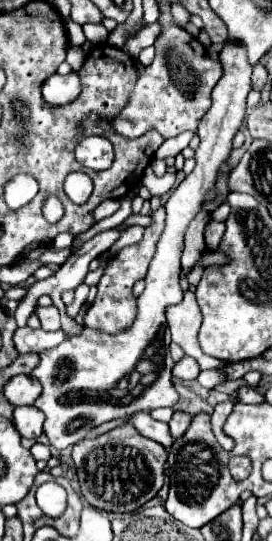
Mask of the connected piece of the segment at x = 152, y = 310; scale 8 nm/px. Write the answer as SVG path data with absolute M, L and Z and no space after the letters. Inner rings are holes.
M226 43L218 57L224 67L224 75L214 87L212 107L198 127L200 145L194 155L196 167L176 187L176 191L170 193L166 203L166 227L160 235L156 255L148 269L146 289L138 297L136 321L130 329L118 335L84 327L80 335L60 343L54 349L38 353L40 363L32 371L32 377L42 383L42 395L34 405L46 415L44 433L48 435L50 445L58 451L84 439L88 435L88 427L96 427L136 411L174 407L178 401L178 393L172 383L174 361L170 359L168 351L170 329L166 323L166 307L180 303L184 295L180 287L180 253L184 247L184 231L200 211L204 193L214 185L218 167L232 151L232 137L240 129L246 113L246 95L252 91L252 65L246 61L244 49L236 43ZM74 421L84 421L86 429Z

